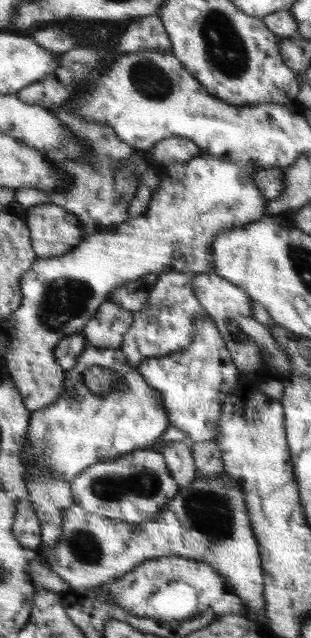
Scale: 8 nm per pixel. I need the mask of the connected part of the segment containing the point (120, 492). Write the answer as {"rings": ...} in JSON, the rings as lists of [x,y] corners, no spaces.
{"rings":[[[153,448],[135,450],[128,452],[127,455],[111,458],[101,463],[94,463],[87,470],[83,470],[80,475],[77,475],[76,479],[71,481],[71,485],[75,503],[79,507],[85,508],[85,511],[91,511],[111,519],[123,519],[132,523],[153,521],[158,511],[164,509],[169,500],[177,495],[177,490],[180,487],[171,478],[163,454]]]}

